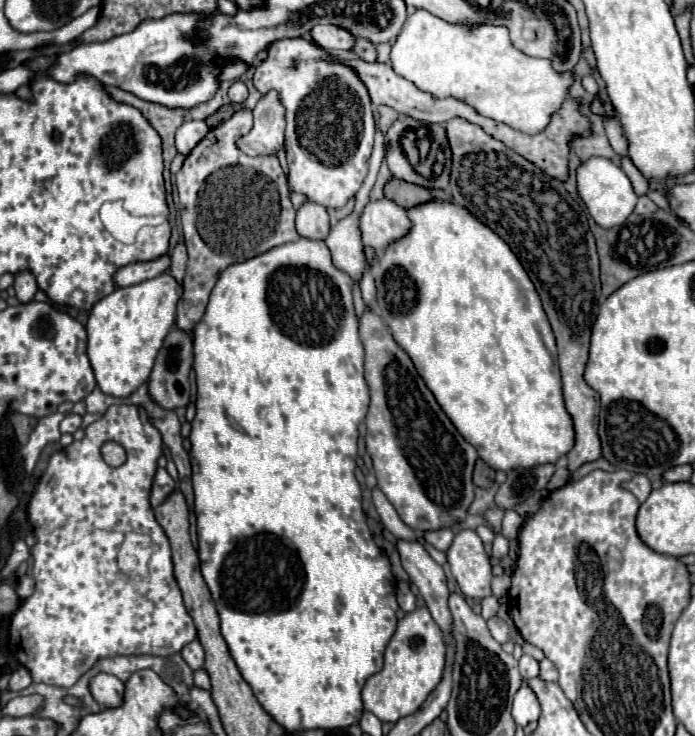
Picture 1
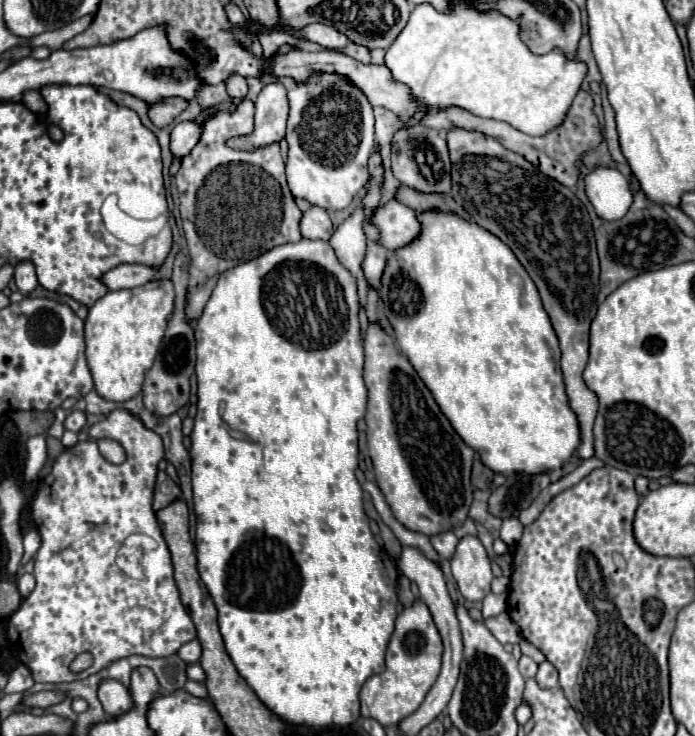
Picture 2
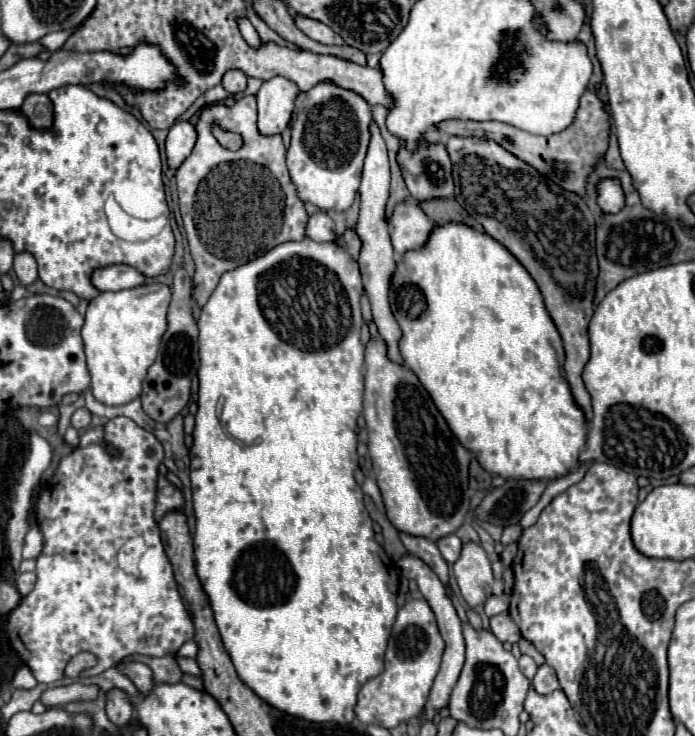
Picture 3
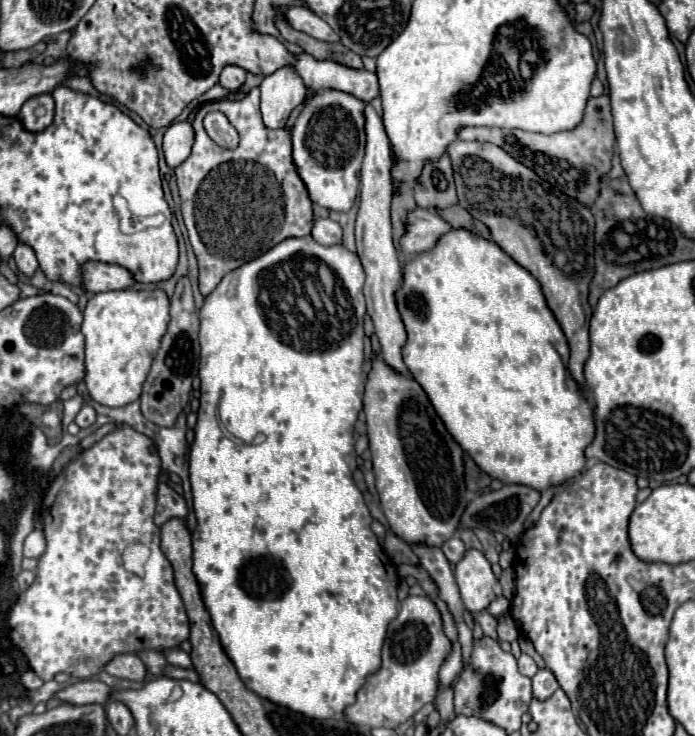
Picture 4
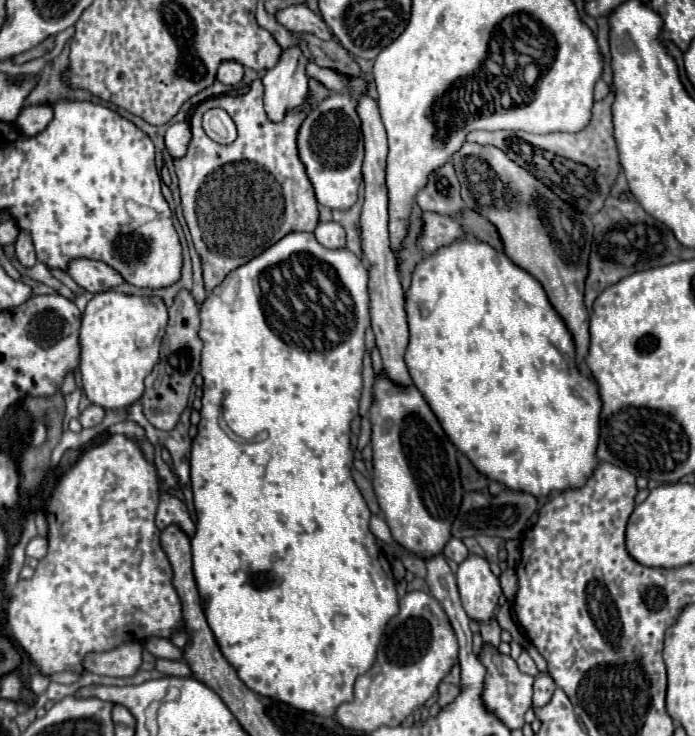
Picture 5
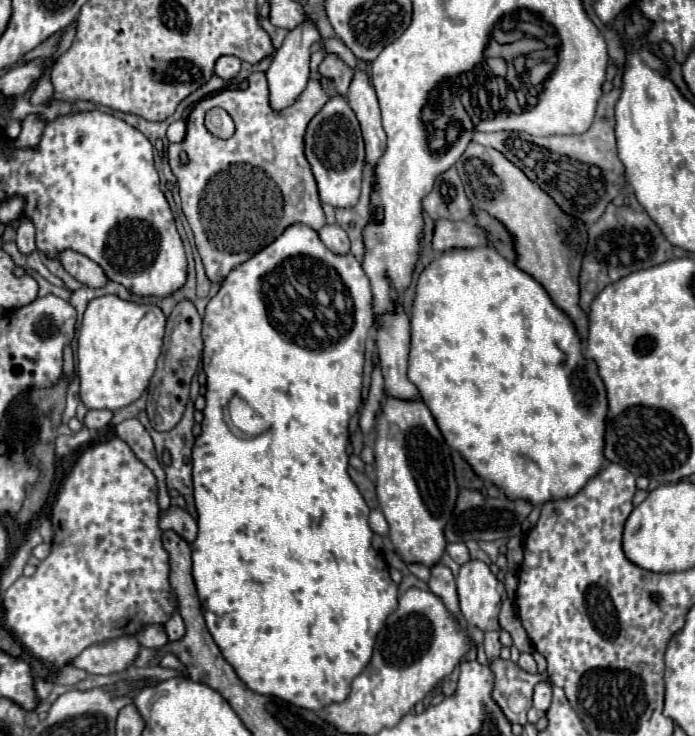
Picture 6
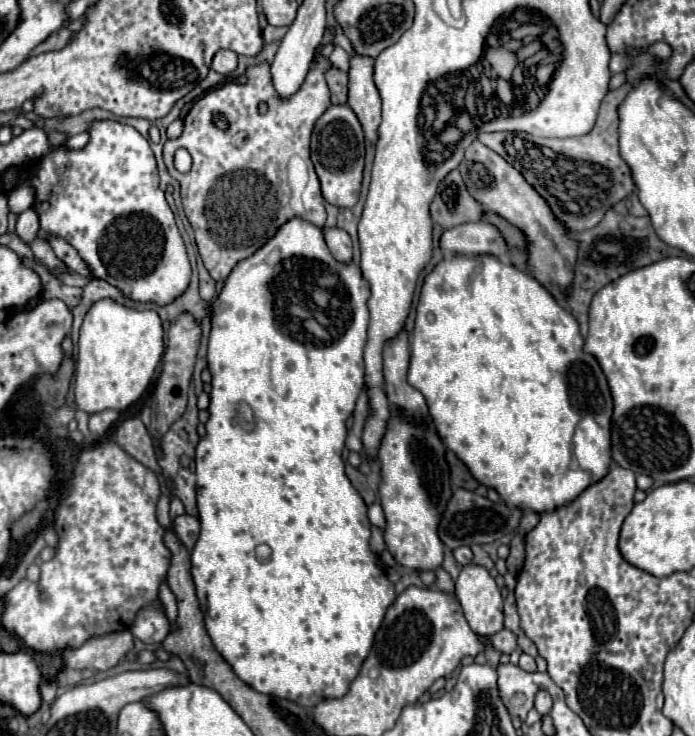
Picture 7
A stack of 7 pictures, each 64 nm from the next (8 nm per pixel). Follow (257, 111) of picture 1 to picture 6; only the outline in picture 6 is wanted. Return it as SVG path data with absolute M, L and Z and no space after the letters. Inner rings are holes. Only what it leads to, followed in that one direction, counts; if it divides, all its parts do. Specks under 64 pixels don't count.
M308 16L300 26L296 26L294 30L288 32L284 44L274 52L274 60L266 72L268 88L270 88L270 104L274 110L282 110L282 108L294 104L294 100L306 88L306 82L310 78L310 48L320 40L322 40L322 36L320 36L316 20L312 20ZM212 108L206 116L206 128L220 136L220 138L230 138L234 134L235 126L232 118L222 108Z

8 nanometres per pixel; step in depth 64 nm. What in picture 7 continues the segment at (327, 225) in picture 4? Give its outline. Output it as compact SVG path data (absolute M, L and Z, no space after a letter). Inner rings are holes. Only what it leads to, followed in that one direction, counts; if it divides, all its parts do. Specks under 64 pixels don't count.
M324 228L326 244L338 262L348 264L352 260L352 242L342 228Z

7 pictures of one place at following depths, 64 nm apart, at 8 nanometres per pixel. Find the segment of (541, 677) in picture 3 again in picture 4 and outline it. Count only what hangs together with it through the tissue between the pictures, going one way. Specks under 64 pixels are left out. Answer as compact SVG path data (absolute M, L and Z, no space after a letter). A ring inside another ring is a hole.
M542 668L532 678L532 688L534 688L536 700L546 700L554 694L554 690L558 690L558 682L556 682L554 674L548 668Z

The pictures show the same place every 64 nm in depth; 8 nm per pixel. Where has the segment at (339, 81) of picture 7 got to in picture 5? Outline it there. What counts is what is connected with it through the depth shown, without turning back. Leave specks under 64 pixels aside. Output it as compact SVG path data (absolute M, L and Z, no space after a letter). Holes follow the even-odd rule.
M294 34L298 40L306 40L312 52L314 62L320 68L330 68L336 70L338 74L346 76L346 78L356 78L360 74L360 66L354 62L354 58L348 54L348 50L344 50L342 46L338 46L338 42L334 40L320 40L316 36L308 36L308 34Z

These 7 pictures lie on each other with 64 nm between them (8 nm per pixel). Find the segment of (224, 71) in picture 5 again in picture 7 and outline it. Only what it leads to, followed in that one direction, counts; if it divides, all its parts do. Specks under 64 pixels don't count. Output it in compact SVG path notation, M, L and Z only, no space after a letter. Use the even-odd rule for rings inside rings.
M218 50L214 54L214 60L212 60L212 70L220 72L220 74L230 74L234 68L236 68L236 52L232 50Z

